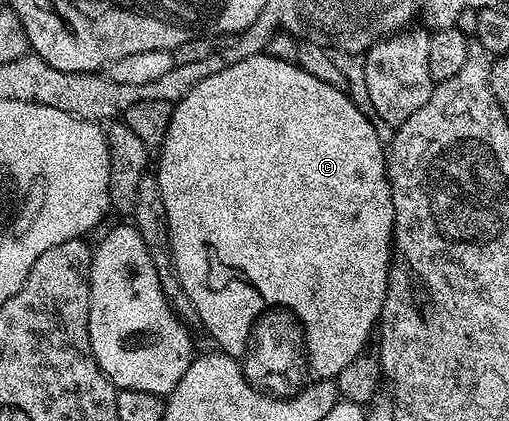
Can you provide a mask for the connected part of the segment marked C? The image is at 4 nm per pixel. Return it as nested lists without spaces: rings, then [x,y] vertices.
[[[263,51],[255,57],[240,59],[240,63],[232,63],[232,67],[216,71],[216,75],[208,75],[204,83],[196,83],[196,87],[192,87],[192,91],[188,91],[188,95],[184,95],[184,99],[174,105],[168,135],[157,154],[156,171],[160,195],[163,196],[167,212],[172,259],[175,260],[180,285],[191,300],[200,325],[210,332],[211,339],[218,344],[215,346],[221,352],[235,359],[241,358],[249,343],[254,322],[274,306],[291,308],[298,310],[302,320],[306,321],[305,356],[309,368],[314,368],[319,378],[334,379],[366,348],[382,316],[392,268],[390,253],[392,257],[394,244],[394,208],[390,180],[386,174],[386,149],[384,141],[378,138],[379,126],[357,109],[346,89],[337,89],[316,79],[316,75],[308,75],[308,71],[304,71],[293,60],[281,61],[268,54]]]

